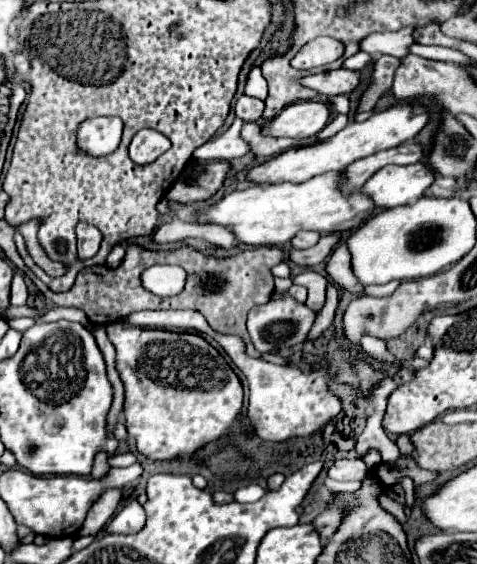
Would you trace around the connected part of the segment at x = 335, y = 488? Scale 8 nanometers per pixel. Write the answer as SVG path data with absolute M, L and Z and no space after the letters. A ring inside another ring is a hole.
M326 478L324 486L326 486L326 490L328 490L332 496L338 496L338 494L352 494L352 492L360 490L362 482L338 482L338 480Z

